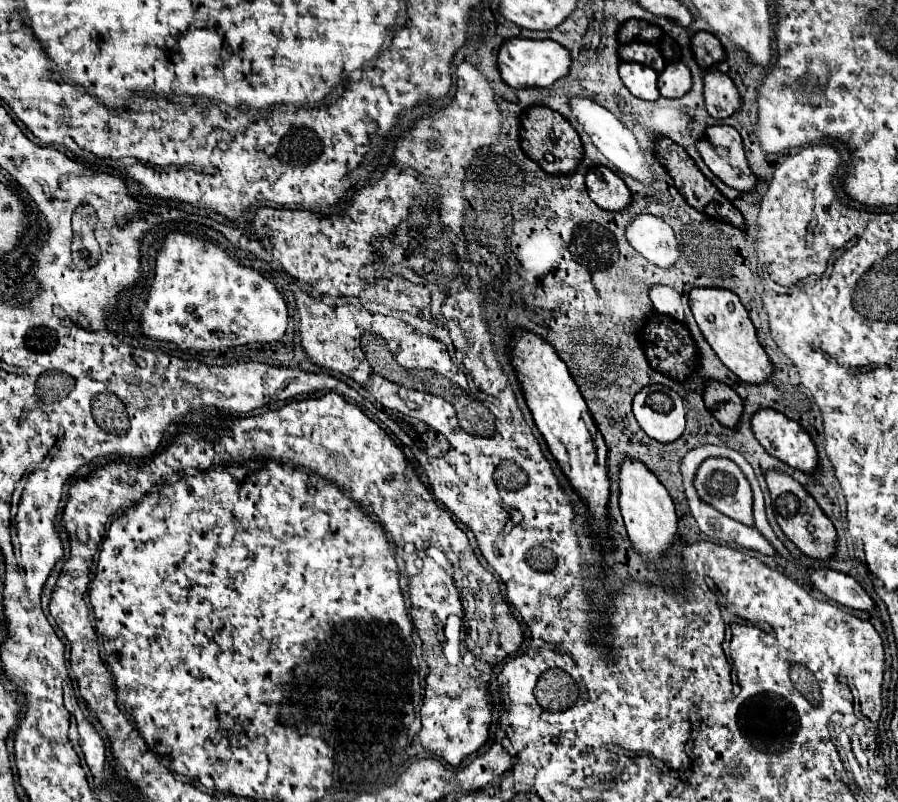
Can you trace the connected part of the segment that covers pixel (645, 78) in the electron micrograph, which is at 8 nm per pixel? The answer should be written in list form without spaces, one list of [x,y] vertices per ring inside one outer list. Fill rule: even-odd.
[[[620,63],[620,77],[632,95],[638,99],[654,101],[660,97],[658,93],[658,73],[642,63]]]

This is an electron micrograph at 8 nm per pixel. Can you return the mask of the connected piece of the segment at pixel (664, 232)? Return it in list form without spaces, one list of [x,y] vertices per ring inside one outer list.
[[[638,215],[626,227],[626,239],[642,257],[662,269],[674,267],[680,257],[674,231],[660,217]]]

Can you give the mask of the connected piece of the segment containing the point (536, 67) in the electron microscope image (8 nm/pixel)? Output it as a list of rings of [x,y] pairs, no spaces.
[[[510,39],[500,47],[498,53],[498,67],[502,79],[514,87],[514,89],[524,89],[524,87],[550,87],[558,79],[564,79],[570,73],[570,51],[562,47],[560,43],[552,39]]]

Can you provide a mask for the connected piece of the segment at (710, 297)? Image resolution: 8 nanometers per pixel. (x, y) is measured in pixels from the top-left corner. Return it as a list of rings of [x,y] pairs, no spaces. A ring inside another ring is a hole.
[[[694,289],[690,293],[690,309],[694,313],[694,319],[714,349],[714,353],[720,357],[720,361],[738,375],[744,383],[760,385],[766,383],[774,375],[774,363],[770,361],[764,347],[758,343],[756,329],[752,325],[752,319],[740,299],[728,291],[728,289]]]

